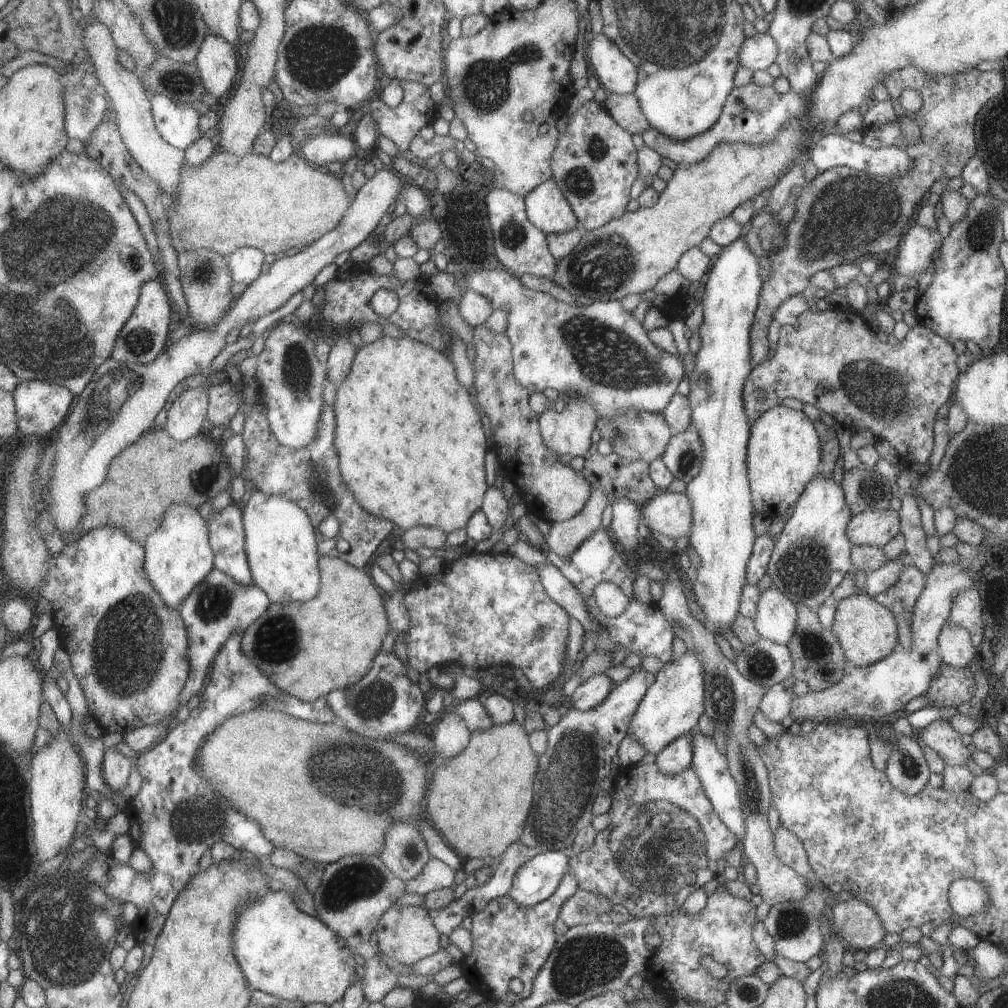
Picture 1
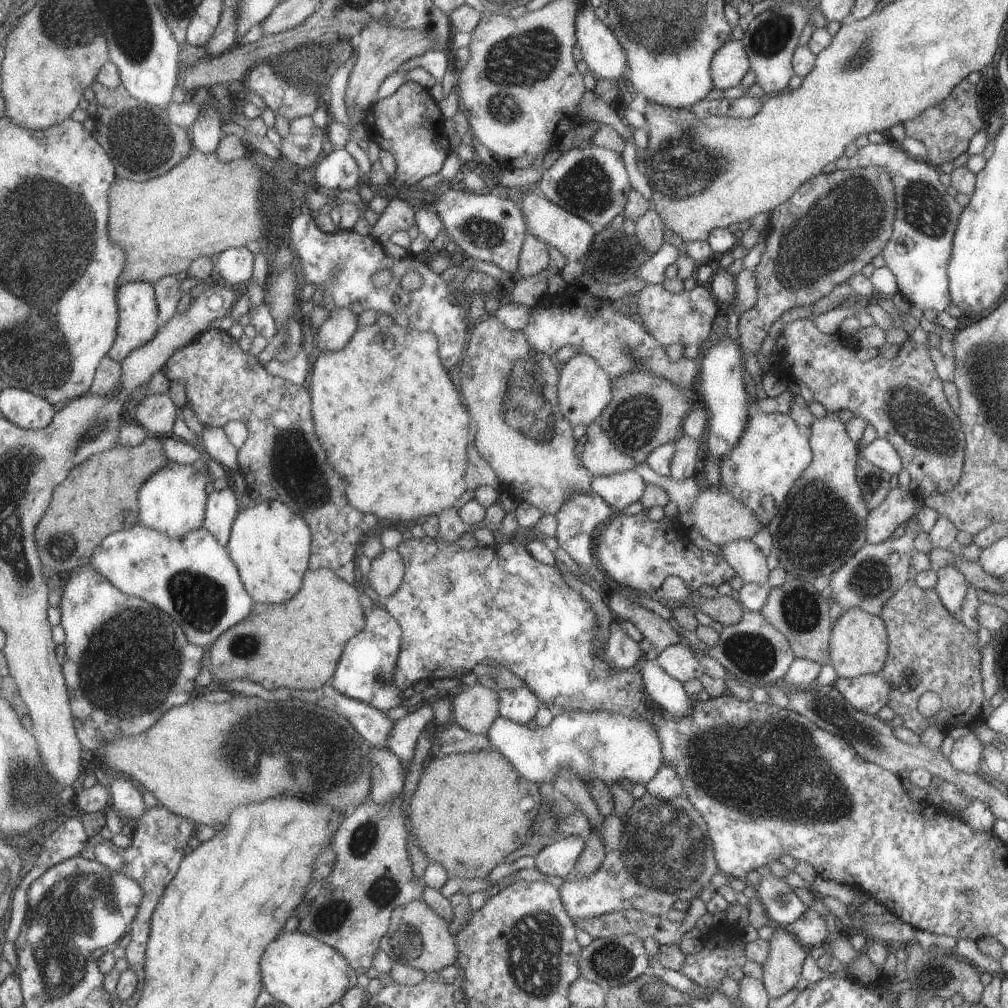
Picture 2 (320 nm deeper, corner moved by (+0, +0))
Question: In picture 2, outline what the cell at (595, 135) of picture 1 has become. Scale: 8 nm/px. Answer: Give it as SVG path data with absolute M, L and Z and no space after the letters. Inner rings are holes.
M594 146L561 153L549 168L542 171L537 184L537 190L548 201L596 228L606 228L612 218L622 214L628 192L632 189L620 154Z

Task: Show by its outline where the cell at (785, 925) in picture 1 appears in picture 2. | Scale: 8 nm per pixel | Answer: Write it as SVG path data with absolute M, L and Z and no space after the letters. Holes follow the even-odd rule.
M807 908L797 920L785 926L785 929L802 944L803 948L809 950L827 940L826 920L825 917L816 914L815 910Z

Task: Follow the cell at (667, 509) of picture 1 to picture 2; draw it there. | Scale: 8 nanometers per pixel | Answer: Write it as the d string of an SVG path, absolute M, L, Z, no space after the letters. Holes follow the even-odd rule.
M705 488L700 490L691 506L692 525L709 542L715 543L718 547L723 543L739 539L750 539L762 524L757 517L742 502L735 500L729 493L723 490L710 491Z

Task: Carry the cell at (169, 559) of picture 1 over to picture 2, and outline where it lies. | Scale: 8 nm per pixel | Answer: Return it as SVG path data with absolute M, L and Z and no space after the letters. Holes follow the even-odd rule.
M171 461L164 467L161 467L156 474L151 476L140 488L140 520L149 528L167 533L172 537L184 537L191 531L196 531L203 526L203 504L206 503L205 491L203 484L205 484L206 476L197 470L195 466L187 462Z

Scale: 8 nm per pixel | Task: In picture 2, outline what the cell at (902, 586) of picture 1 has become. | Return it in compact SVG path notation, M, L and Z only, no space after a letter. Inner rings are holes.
M907 579L907 582L889 597L881 609L880 617L886 628L888 647L886 659L879 674L890 688L885 705L901 717L901 726L920 736L929 725L937 725L947 733L951 728L948 718L954 715L963 716L965 728L978 720L982 712L980 706L983 702L983 690L979 675L980 650L977 649L977 635L967 629L956 615L951 614L941 604L933 589L923 590L910 579ZM928 690L939 696L942 707L938 715L924 718L917 711L916 704L919 696Z

